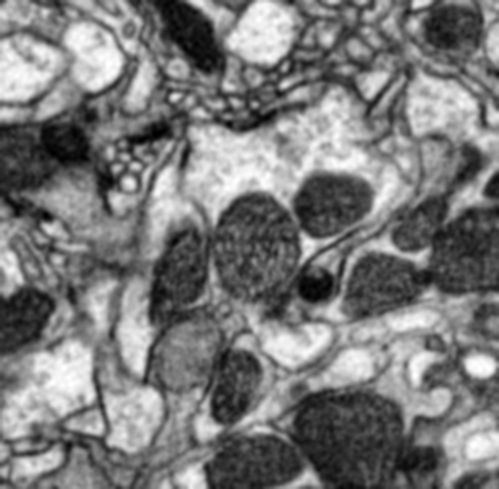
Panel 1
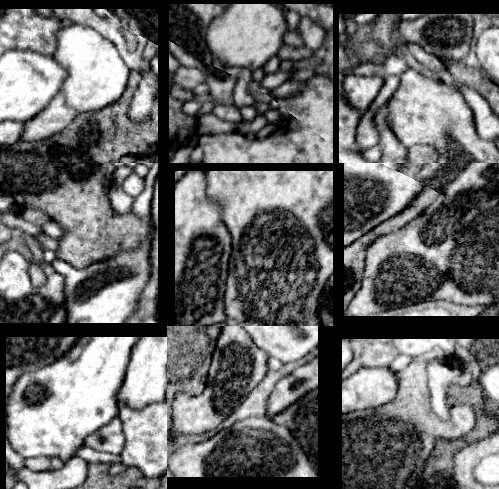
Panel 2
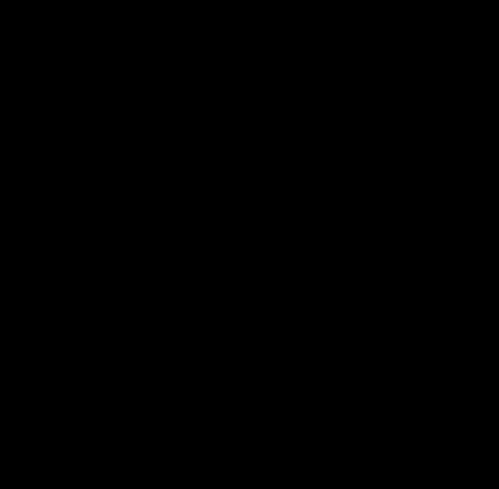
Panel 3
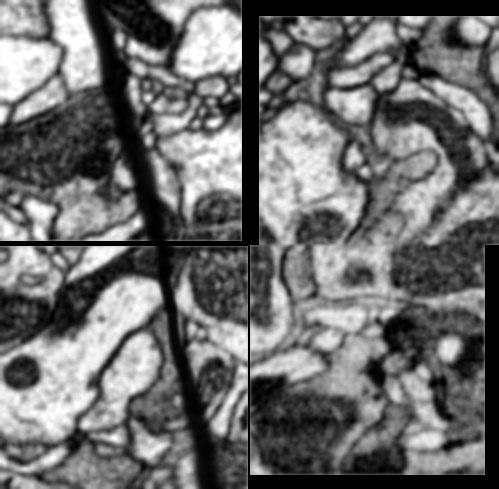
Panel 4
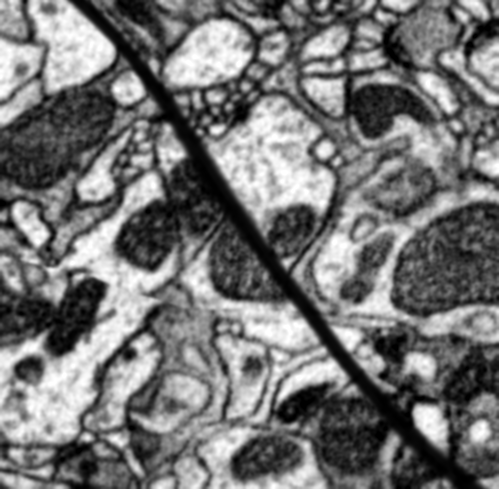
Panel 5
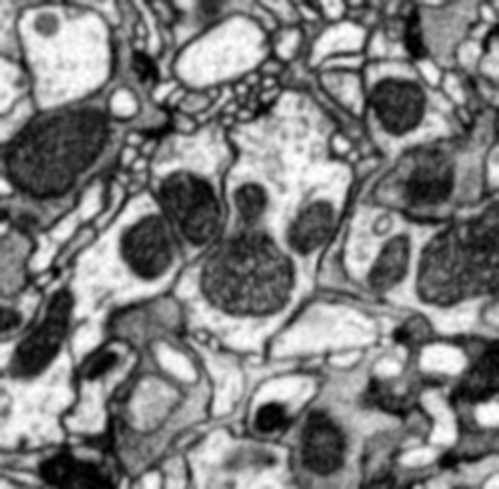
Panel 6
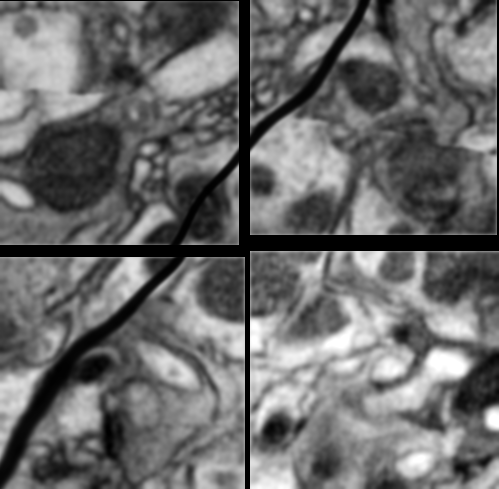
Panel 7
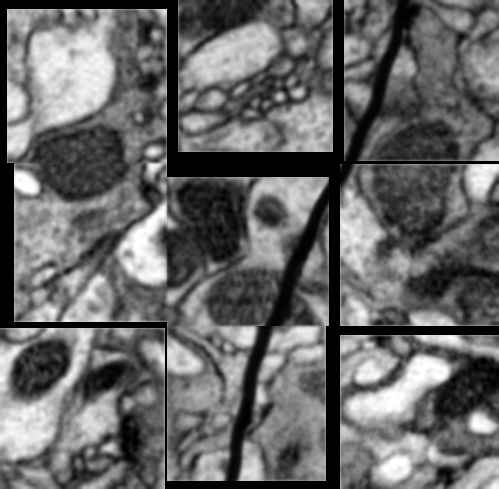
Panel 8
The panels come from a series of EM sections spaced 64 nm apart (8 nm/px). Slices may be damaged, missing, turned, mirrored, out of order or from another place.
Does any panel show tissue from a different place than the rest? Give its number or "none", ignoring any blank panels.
none

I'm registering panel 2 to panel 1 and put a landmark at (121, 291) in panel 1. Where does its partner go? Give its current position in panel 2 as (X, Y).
(126, 294)

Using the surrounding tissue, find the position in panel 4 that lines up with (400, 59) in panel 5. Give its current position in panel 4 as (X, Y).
(420, 71)

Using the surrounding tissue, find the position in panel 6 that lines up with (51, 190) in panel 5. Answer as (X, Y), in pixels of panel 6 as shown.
(54, 200)

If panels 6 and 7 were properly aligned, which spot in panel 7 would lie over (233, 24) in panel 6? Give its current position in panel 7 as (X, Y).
(221, 34)

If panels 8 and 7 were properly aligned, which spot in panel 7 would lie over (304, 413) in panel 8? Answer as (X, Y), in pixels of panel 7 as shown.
(336, 427)

